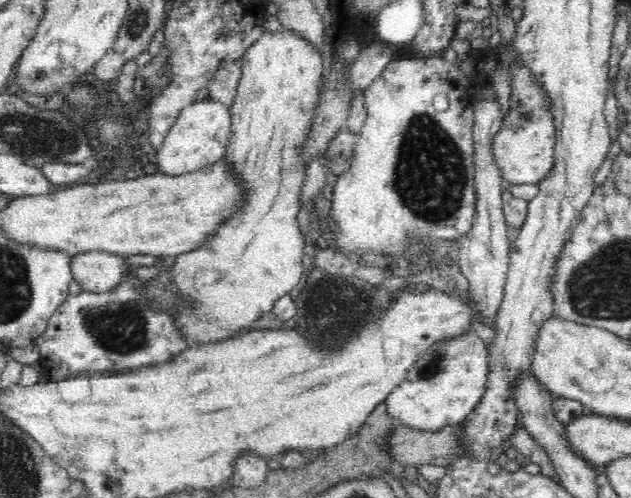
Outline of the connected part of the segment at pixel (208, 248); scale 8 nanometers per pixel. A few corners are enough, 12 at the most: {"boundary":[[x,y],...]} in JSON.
{"boundary":[[292,29],[241,56],[225,158],[248,208],[176,256],[188,346],[300,282],[296,220],[322,52]]}

